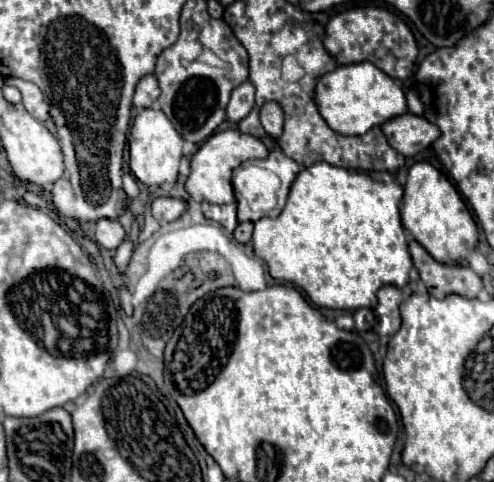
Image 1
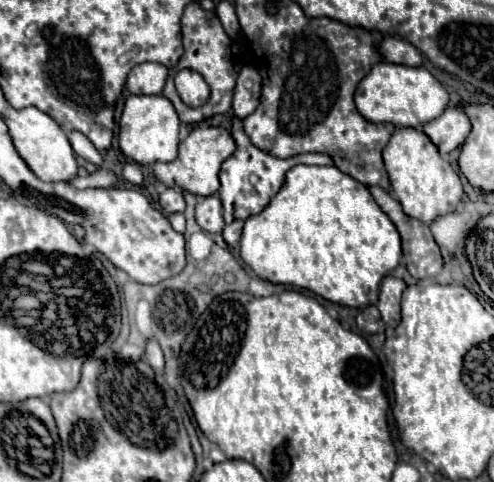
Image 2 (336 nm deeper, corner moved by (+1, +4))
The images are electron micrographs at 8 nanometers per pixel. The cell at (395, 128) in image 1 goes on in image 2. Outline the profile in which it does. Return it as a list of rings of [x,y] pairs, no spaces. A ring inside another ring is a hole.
[[[446,108],[442,116],[428,122],[422,130],[424,134],[430,136],[430,140],[436,144],[440,154],[450,154],[452,150],[460,148],[466,142],[472,130],[472,124],[464,110]]]

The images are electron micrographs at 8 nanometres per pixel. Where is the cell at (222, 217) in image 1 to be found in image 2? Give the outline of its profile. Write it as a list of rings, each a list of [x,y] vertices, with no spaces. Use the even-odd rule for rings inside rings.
[[[216,194],[200,198],[200,202],[196,204],[196,222],[206,232],[212,232],[212,234],[214,232],[222,232],[222,228],[224,228],[222,204],[218,202]]]

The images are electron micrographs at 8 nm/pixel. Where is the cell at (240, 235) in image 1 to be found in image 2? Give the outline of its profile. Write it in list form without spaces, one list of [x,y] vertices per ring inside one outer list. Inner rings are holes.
[[[234,220],[232,224],[228,224],[226,228],[224,228],[224,240],[226,240],[226,244],[228,246],[232,246],[232,244],[236,244],[238,240],[240,240],[240,236],[242,236],[242,226],[244,226],[244,220]]]

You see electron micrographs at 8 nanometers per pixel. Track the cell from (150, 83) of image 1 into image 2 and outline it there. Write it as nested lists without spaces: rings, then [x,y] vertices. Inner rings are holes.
[[[158,62],[136,64],[126,80],[126,88],[132,94],[162,94],[168,68]]]

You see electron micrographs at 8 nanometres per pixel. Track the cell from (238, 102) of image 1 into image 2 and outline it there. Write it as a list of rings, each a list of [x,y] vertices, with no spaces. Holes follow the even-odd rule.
[[[244,66],[236,80],[234,102],[232,102],[234,114],[238,114],[240,118],[252,114],[260,102],[260,92],[262,92],[262,76],[258,74],[256,68]]]

